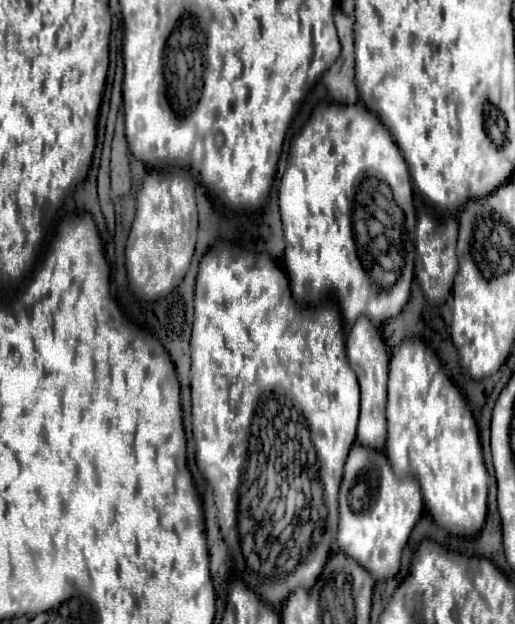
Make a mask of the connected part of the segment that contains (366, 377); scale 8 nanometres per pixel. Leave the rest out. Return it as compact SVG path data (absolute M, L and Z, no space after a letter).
M359 317L347 335L347 357L349 365L357 375L361 387L361 413L357 425L357 441L365 447L383 449L387 439L387 421L385 421L385 403L387 403L387 369L389 369L389 351L381 337L379 327L369 319Z

